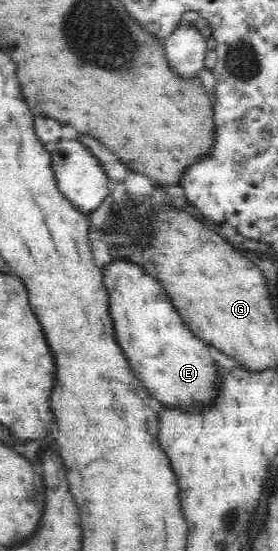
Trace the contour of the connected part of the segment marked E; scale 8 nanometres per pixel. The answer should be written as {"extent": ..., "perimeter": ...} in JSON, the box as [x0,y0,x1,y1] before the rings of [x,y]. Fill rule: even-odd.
{"extent":[101,259,219,408],"perimeter":[[[110,259],[101,269],[107,290],[109,318],[113,322],[114,338],[124,353],[135,377],[141,379],[155,403],[167,408],[202,408],[214,398],[219,383],[217,363],[211,357],[209,345],[191,333],[190,327],[178,315],[164,287],[139,265],[125,259]]]}

